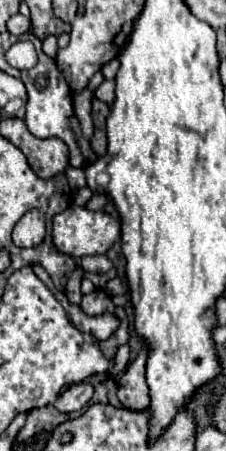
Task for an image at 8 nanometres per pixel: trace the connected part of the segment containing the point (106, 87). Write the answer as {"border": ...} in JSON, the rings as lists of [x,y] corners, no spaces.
{"border":[[[112,79],[112,81],[104,81],[104,83],[96,89],[96,93],[94,93],[94,95],[96,95],[100,101],[104,101],[104,103],[112,105],[112,103],[114,103],[114,87],[116,87],[114,79]]]}

